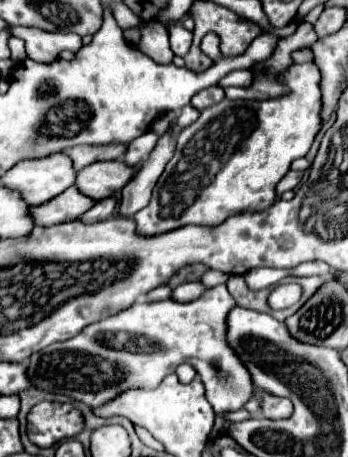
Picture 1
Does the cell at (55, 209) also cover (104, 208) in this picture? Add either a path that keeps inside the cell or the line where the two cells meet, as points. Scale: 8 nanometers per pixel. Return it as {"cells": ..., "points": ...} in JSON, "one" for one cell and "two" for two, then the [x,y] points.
{"cells":"two","points":[[80,219],[82,217],[82,214],[85,214],[86,212],[88,212],[88,210],[91,210],[91,207],[94,207],[96,205],[97,201]]}

